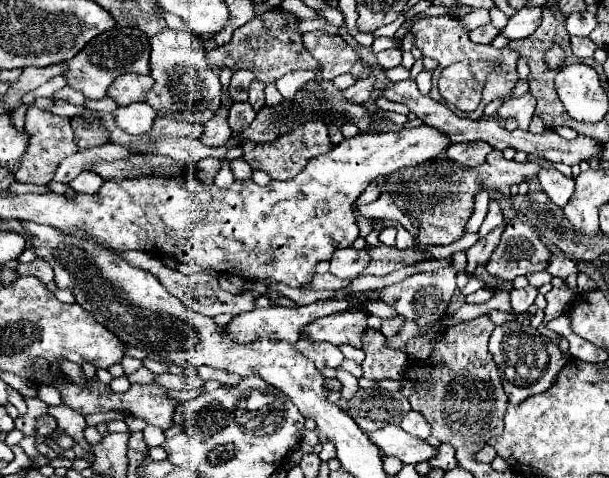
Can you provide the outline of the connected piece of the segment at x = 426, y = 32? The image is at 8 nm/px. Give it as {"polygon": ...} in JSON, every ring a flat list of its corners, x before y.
{"polygon":[[427,16,427,18,419,18,419,20,415,20,413,26,411,26,411,34,415,36,415,46,423,52,423,56,431,56,431,58,435,58,435,60,439,62,439,66,437,66,437,70,435,70,435,84,433,84,433,88,431,88,431,98,437,100,437,102,444,103,443,98,441,98,439,92,437,92,437,78,439,78,441,70,447,68,449,64,459,62,459,60,501,60,501,58,505,58,505,74,503,74,503,72,497,72,497,74,495,74,495,78,505,78,505,88,493,88,493,92,483,92,481,102,478,108,473,112,464,113,458,111,456,107,451,106,451,111,459,117,479,120,483,115,483,108,487,106,487,102,495,100,495,98,499,96,499,94,497,94,499,90,501,90,501,96,511,94,511,90,515,88,515,84,517,84,517,80,519,80,519,78,517,78,517,70,515,70,517,54,515,54,513,50,509,50,509,48,505,48,505,50,495,50,493,46,483,46,483,44,471,42,469,30,463,28,461,20,455,18,455,16]]}

